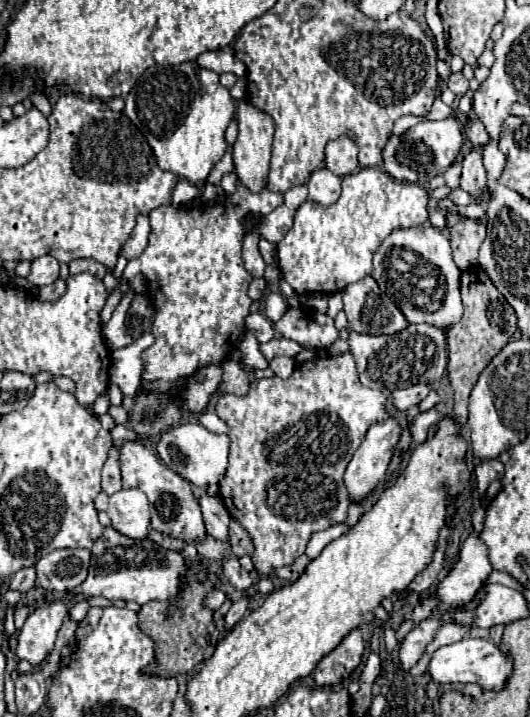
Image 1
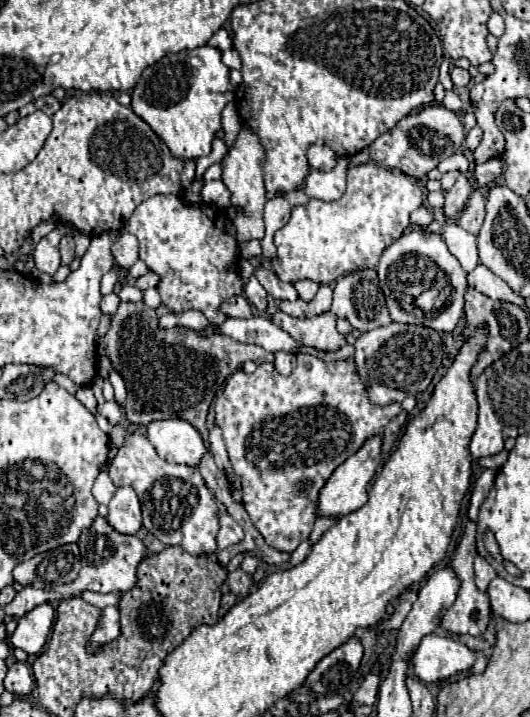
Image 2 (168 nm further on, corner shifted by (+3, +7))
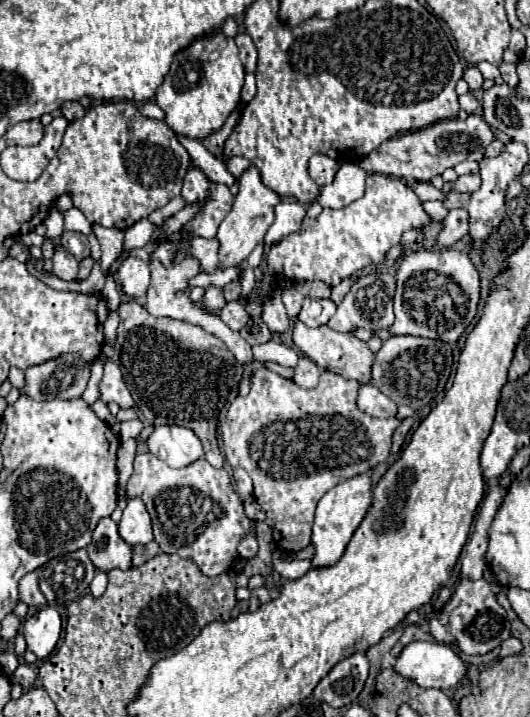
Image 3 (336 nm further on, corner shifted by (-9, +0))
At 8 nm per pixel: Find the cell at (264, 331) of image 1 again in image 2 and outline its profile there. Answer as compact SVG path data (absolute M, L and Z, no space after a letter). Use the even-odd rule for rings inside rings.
M232 296L232 298L226 298L222 304L220 304L220 312L224 316L230 316L230 318L250 318L252 316L252 310L250 310L250 304L244 296Z

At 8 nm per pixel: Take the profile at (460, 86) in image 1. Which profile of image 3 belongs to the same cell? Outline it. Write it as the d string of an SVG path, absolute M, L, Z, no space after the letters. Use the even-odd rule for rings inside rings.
M468 67L464 71L464 81L470 85L470 91L478 91L482 87L482 83L484 83L484 77L480 75L480 71L476 67Z

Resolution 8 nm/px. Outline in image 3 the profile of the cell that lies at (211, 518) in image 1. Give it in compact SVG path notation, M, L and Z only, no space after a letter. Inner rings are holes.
M250 531L250 533L246 533L246 535L242 537L242 541L240 541L240 545L238 545L238 553L240 553L240 557L250 559L250 557L256 555L256 551L258 551L256 535L254 535L254 531Z

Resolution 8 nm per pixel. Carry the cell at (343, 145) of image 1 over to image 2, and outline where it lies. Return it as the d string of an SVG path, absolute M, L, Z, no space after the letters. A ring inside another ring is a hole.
M312 144L308 150L306 150L306 158L308 158L308 166L310 168L316 168L316 170L332 170L338 162L338 156L328 148L328 146L322 146L322 144Z

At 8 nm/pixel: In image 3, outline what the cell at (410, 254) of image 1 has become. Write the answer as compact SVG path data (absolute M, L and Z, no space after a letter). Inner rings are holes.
M450 247L440 249L440 251L436 249L406 251L402 261L398 263L396 279L398 279L396 295L394 295L396 321L390 327L390 335L418 335L418 337L428 337L428 339L440 339L446 343L456 343L460 335L466 331L466 327L472 323L476 315L478 297L480 297L480 279L468 255Z

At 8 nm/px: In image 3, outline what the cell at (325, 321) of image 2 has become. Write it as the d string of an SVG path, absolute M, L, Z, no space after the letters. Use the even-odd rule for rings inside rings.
M294 321L292 327L292 341L294 345L306 355L310 357L320 369L328 369L334 371L346 379L356 379L360 383L368 383L370 381L370 369L372 369L372 361L374 361L374 353L368 349L368 345L360 339L356 339L352 333L340 333L330 329L328 325L310 329L300 321Z

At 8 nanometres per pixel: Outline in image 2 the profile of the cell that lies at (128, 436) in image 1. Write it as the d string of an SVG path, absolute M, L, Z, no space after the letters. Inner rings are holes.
M102 402L102 404L96 406L96 410L98 410L100 416L106 416L106 420L108 420L112 426L118 424L120 418L122 418L122 410L120 410L120 406L118 406L116 402Z

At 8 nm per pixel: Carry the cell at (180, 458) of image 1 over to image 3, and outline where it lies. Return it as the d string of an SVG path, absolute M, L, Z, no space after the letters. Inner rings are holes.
M178 425L156 427L148 437L148 449L170 467L186 467L194 461L204 459L200 439L192 429Z

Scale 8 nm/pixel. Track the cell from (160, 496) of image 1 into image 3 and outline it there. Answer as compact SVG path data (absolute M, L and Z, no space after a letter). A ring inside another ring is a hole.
M140 451L134 459L134 473L126 485L126 493L128 497L140 497L146 503L146 509L152 517L154 539L160 549L164 553L180 555L182 559L192 559L208 577L216 577L232 567L232 563L238 559L236 547L240 537L252 529L252 521L244 515L242 501L230 483L230 475L224 469L214 469L206 459L182 469L172 469L150 451Z

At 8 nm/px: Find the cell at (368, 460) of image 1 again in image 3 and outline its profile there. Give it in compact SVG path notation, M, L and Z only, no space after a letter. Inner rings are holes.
M368 469L356 477L350 477L342 483L338 483L318 501L316 519L314 519L314 527L312 527L312 545L316 547L316 555L312 559L314 567L334 565L342 557L352 533L358 529L358 525L366 517L368 509L372 507L372 473L374 471Z

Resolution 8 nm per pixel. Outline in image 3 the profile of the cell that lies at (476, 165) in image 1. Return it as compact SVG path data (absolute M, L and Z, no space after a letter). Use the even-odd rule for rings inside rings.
M452 209L444 219L442 233L438 235L438 243L442 247L450 247L454 241L468 235L468 213L464 209Z

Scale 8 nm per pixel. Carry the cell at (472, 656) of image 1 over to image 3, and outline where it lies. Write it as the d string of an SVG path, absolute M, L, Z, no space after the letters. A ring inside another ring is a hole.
M414 641L396 659L394 669L424 689L450 689L466 675L460 655L442 643Z

